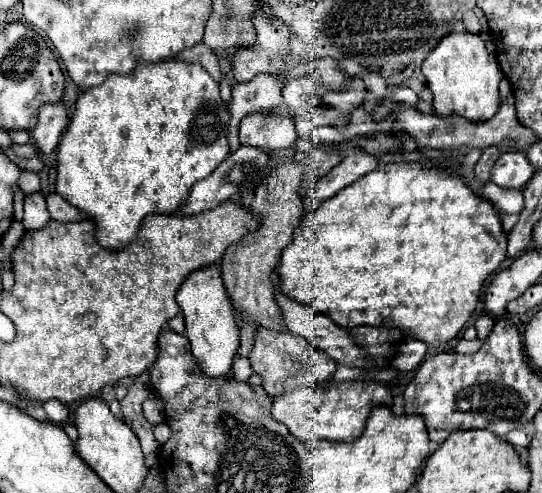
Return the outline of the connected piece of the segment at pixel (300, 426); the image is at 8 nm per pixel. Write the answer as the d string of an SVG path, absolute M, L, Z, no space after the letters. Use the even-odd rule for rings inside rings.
M356 380L356 382L340 382L328 388L294 388L282 396L274 398L272 418L280 420L296 438L304 442L316 442L320 438L326 440L354 440L364 430L364 422L370 414L370 408L376 404L392 406L392 394L386 386L376 380Z

